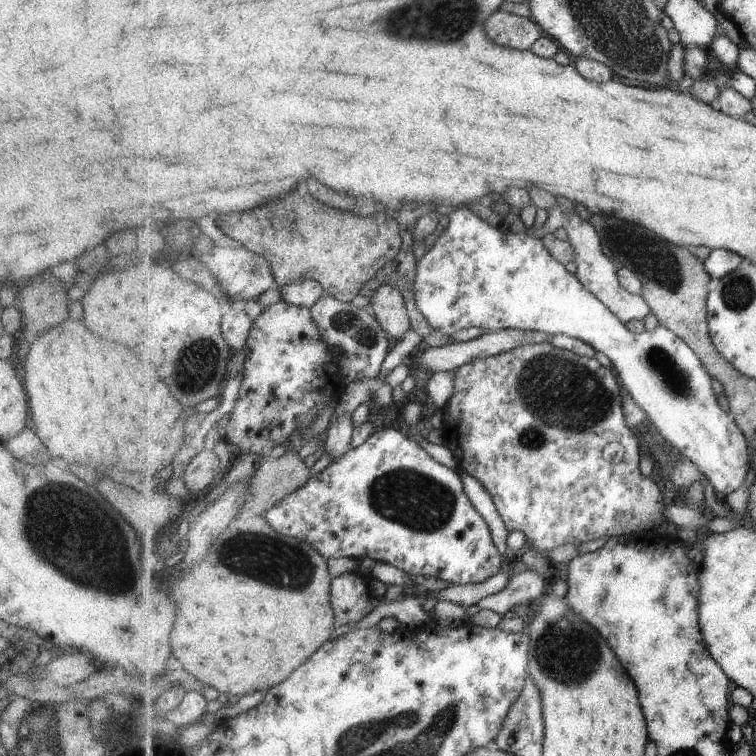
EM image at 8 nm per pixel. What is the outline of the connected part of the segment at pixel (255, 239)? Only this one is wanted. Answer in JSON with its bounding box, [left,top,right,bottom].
[214,184,401,302]

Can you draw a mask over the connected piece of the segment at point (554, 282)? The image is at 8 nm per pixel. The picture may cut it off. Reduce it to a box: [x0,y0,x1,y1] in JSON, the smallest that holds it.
[415,207,752,497]

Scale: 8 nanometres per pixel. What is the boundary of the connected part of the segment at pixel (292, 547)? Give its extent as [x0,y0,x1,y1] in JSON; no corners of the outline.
[166,509,338,696]

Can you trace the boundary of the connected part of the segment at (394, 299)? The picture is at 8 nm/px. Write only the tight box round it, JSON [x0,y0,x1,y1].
[370,284,412,341]

